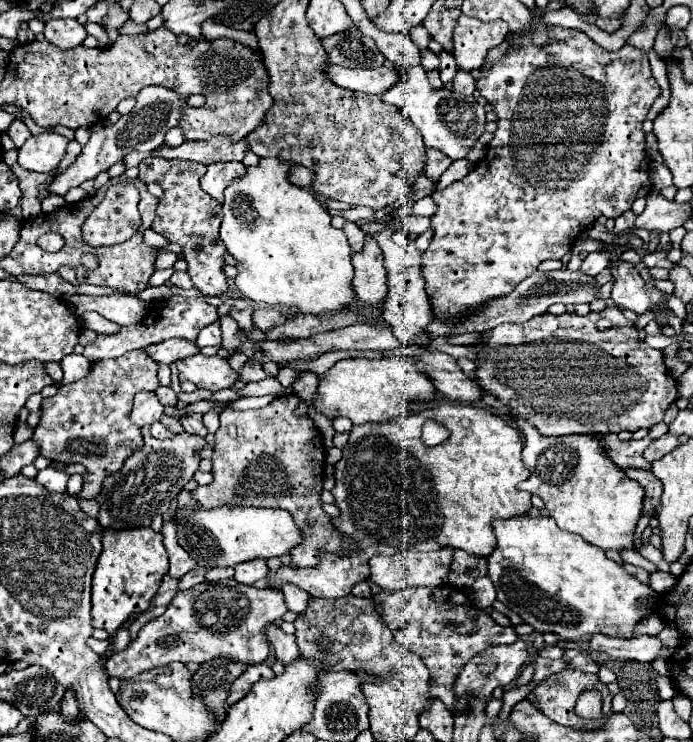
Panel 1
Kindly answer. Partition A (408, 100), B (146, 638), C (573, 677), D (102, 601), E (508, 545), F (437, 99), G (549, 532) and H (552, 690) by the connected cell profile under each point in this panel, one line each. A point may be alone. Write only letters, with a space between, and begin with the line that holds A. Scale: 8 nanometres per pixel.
A F
B
C H
D
E G

